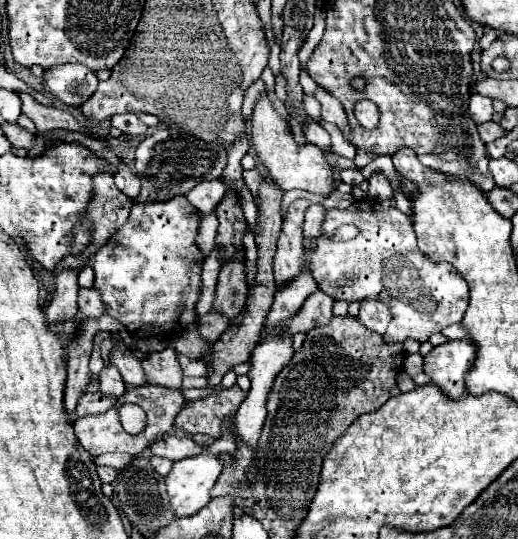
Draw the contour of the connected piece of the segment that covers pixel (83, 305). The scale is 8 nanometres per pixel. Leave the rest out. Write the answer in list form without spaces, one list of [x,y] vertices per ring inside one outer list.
[[[92,287],[92,289],[80,289],[78,293],[78,307],[86,317],[100,317],[106,313],[106,305],[102,301],[102,295]]]

